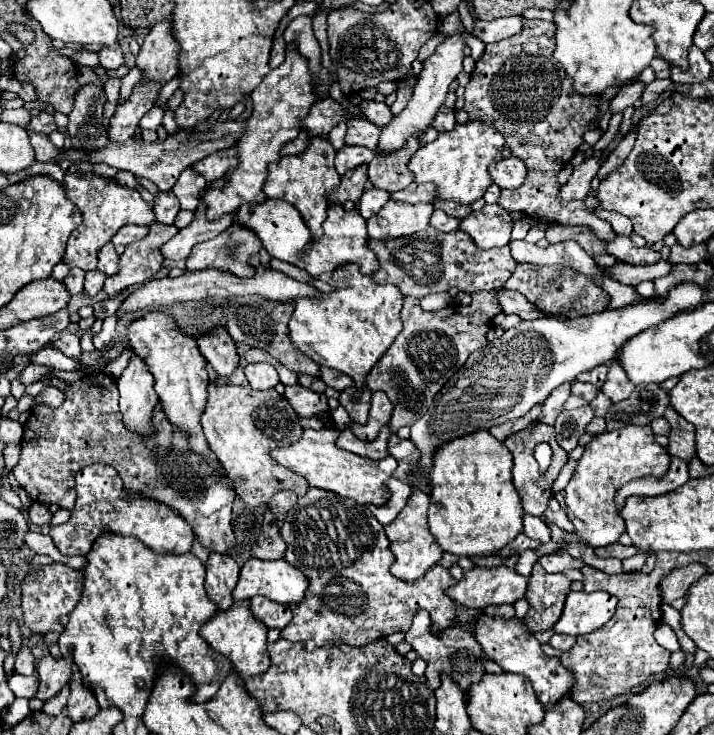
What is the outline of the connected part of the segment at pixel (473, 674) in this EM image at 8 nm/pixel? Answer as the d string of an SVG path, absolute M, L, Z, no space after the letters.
M417 610L415 618L413 618L413 626L409 628L409 632L405 636L405 640L413 646L413 650L427 662L427 672L425 672L427 686L431 690L435 690L441 684L441 674L449 674L449 676L455 678L455 682L465 692L469 688L469 684L479 682L481 676L485 674L483 662L487 660L487 656L483 654L479 642L473 638L471 632L467 632L459 626L453 626L453 628L447 628L447 630L441 630L441 632L433 634L429 626L431 626L429 614L425 610Z

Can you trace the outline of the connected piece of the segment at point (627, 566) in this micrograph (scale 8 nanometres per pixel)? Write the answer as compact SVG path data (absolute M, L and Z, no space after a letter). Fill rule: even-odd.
M639 552L639 554L623 560L623 572L639 572L643 568L643 564L645 564L645 558L647 558L647 554Z

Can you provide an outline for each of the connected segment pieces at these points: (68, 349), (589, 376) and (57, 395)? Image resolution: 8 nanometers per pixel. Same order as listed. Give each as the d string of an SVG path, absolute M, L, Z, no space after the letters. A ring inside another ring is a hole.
M63 333L60 339L56 340L51 346L63 352L67 357L79 359L82 356L80 337L76 334Z
M601 364L601 366L595 366L593 370L587 370L587 372L581 372L579 376L577 376L577 380L581 380L581 382L589 382L589 384L595 384L597 388L601 388L603 386L603 382L605 382L605 376L607 376L607 364Z
M47 386L47 390L43 390L43 394L37 396L37 404L45 402L47 406L61 406L63 402L63 392L57 390L55 386Z

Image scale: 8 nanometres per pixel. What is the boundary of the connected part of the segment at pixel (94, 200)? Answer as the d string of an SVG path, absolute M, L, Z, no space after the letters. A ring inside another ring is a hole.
M65 174L65 186L69 200L77 204L77 208L83 214L83 224L67 240L67 250L63 254L63 262L67 266L77 266L81 270L95 270L99 246L105 246L121 226L157 222L153 206L147 204L137 190L121 186L113 178L103 178L99 174L87 174L85 178L77 178L73 174Z

